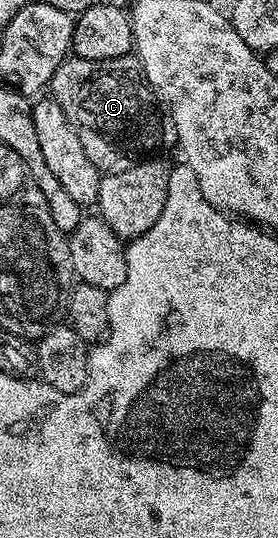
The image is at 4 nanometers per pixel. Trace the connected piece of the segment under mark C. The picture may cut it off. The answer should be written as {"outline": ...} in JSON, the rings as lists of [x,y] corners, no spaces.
{"outline":[[[71,54],[56,69],[50,79],[49,94],[64,109],[64,117],[76,129],[80,137],[80,145],[84,145],[84,153],[88,153],[88,161],[96,165],[103,173],[122,170],[143,157],[153,156],[161,147],[173,148],[178,142],[176,125],[172,121],[169,110],[164,106],[158,94],[150,88],[137,58],[108,59],[104,61],[88,61],[84,57]]]}

